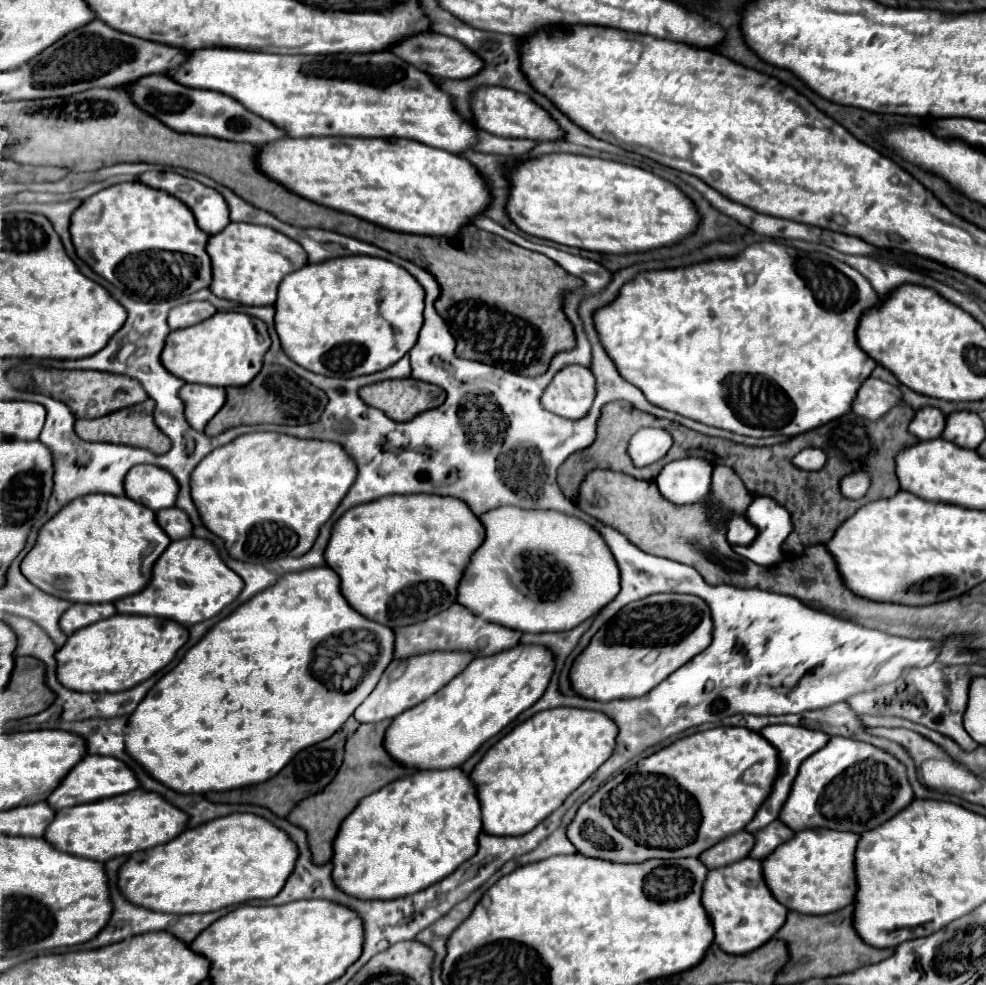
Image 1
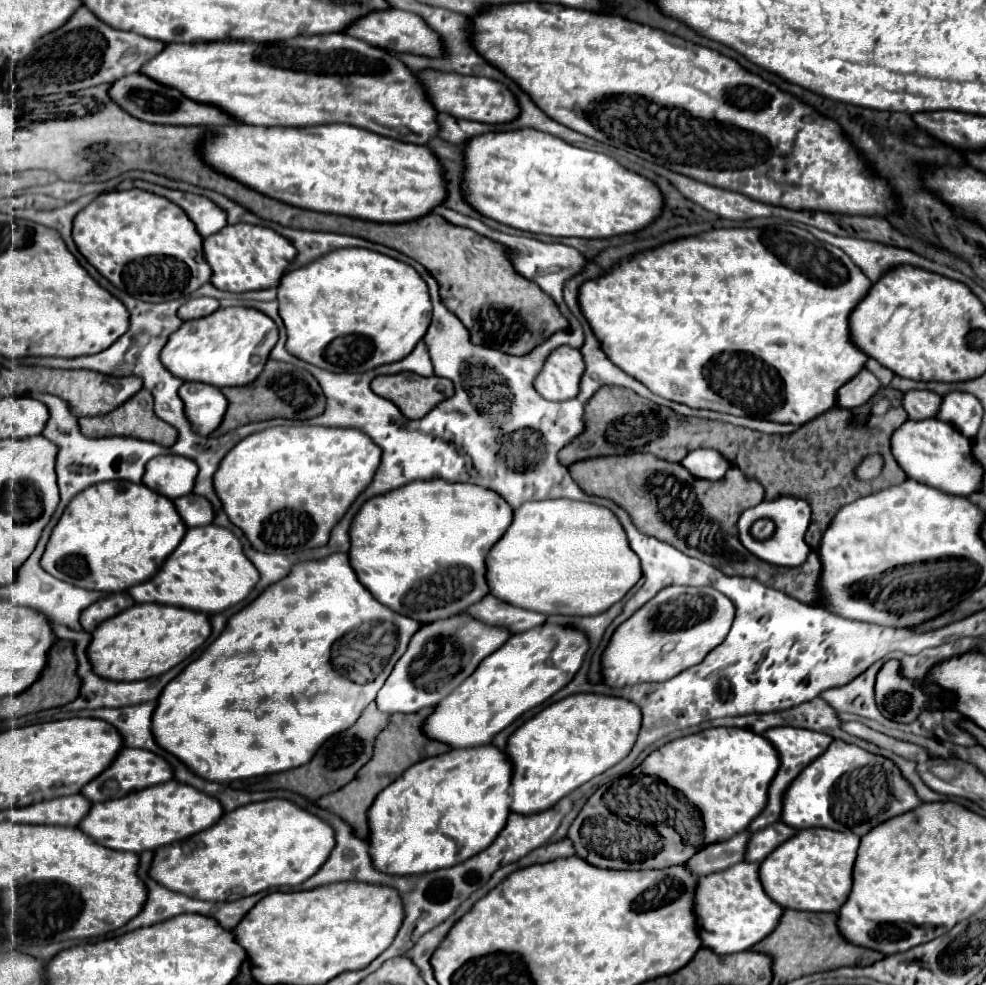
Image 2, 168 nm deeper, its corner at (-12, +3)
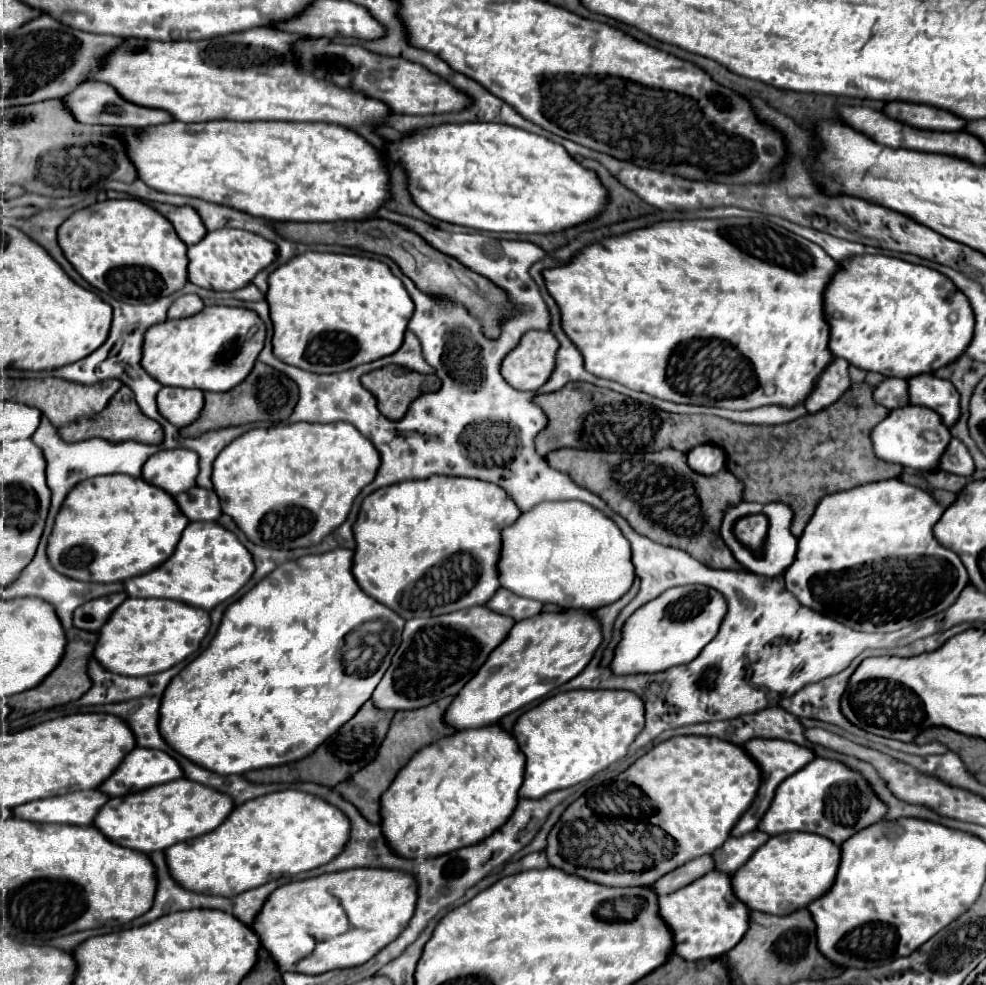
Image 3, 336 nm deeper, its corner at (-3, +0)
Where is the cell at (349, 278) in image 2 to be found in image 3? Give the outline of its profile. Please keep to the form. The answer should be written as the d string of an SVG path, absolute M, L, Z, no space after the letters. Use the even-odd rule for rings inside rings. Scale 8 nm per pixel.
M303 253L269 277L273 353L311 373L343 373L387 357L403 345L415 305L403 281L377 259L339 253Z

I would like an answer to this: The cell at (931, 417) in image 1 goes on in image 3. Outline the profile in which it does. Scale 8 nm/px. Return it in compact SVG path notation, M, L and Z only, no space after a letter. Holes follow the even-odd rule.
M885 379L875 387L875 403L887 407L889 411L909 405L909 385L903 379Z

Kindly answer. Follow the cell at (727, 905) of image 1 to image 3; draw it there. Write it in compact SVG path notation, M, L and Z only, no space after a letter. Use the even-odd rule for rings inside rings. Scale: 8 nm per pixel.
M711 871L683 889L659 897L659 915L673 931L675 953L687 961L699 961L731 951L749 929L751 909L733 893L731 875Z

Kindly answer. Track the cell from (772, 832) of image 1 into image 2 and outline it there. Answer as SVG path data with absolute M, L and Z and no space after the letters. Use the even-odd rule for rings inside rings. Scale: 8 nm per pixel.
M774 822L772 826L760 830L760 832L754 832L748 840L748 846L746 846L746 860L748 862L756 862L760 864L772 850L776 850L782 842L786 842L790 836L794 836L796 830L786 826L784 822Z

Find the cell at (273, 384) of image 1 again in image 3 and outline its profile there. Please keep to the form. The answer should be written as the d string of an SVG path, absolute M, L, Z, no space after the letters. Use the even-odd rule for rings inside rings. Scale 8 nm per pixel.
M257 361L249 377L235 389L225 393L205 393L205 407L201 411L201 417L193 425L181 429L181 437L201 437L207 431L259 421L285 423L291 417L297 401L299 401L299 389L295 381L291 381L281 371Z

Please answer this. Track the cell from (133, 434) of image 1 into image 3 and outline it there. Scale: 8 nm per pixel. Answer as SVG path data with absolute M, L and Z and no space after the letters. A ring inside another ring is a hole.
M123 385L101 413L97 413L93 419L79 419L73 425L61 427L59 435L65 441L85 441L89 437L103 437L107 441L129 441L129 439L133 439L133 441L139 441L139 443L157 445L157 443L163 441L163 427L157 421L143 415L143 411L139 409L139 405L135 401L133 391Z

